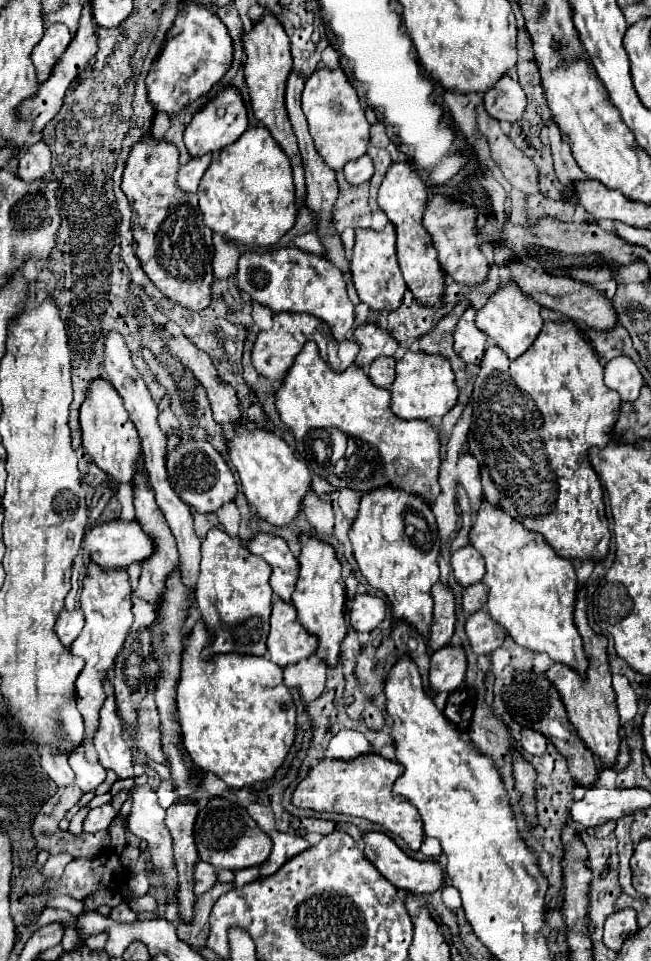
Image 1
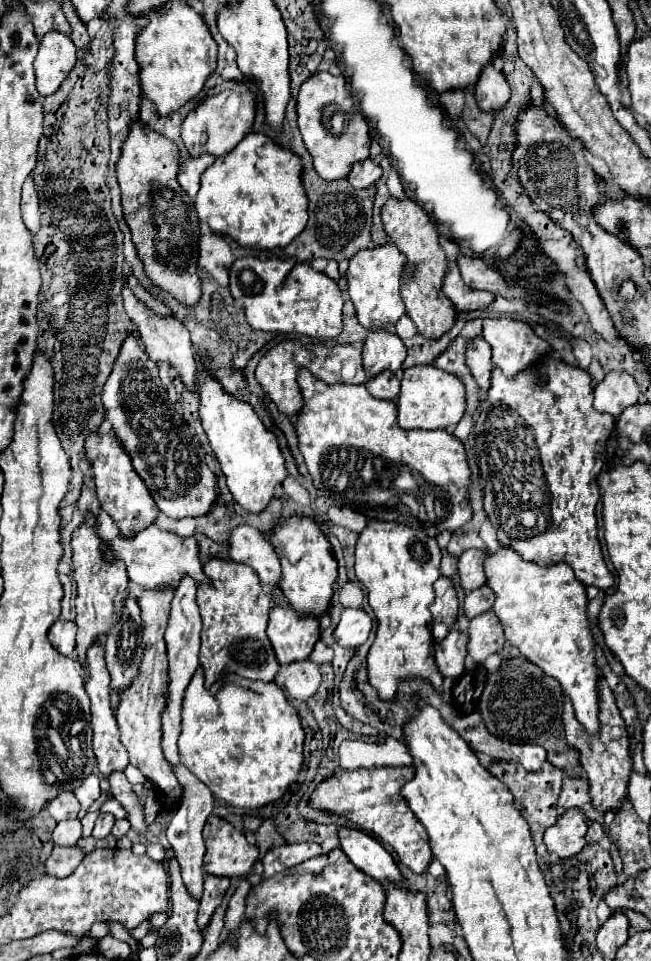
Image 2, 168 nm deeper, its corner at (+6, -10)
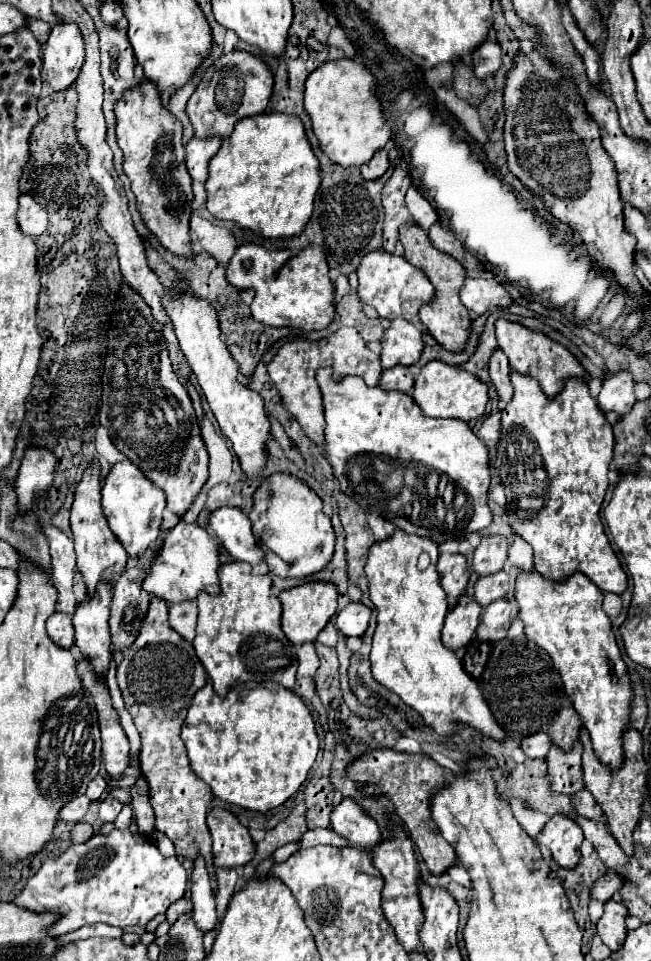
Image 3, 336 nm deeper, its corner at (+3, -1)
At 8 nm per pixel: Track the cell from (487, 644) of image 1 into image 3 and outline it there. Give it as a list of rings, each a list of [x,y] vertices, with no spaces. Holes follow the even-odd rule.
[[[498,599],[494,603],[490,603],[480,617],[480,625],[478,625],[478,639],[480,641],[498,641],[504,639],[510,627],[510,603],[506,599]]]

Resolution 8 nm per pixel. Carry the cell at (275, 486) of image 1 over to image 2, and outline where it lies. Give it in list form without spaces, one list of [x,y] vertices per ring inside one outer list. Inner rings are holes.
[[[203,366],[199,368],[199,398],[201,422],[209,436],[213,454],[217,456],[221,470],[227,476],[229,492],[245,510],[261,514],[275,496],[275,488],[287,478],[285,458],[279,450],[275,434],[263,426],[251,404],[227,394],[215,376]]]

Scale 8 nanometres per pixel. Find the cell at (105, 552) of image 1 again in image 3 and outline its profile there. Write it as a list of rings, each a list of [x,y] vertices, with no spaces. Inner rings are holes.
[[[180,519],[176,527],[166,531],[162,551],[152,561],[148,581],[144,581],[144,589],[150,595],[164,599],[170,605],[188,601],[188,599],[196,599],[198,593],[202,593],[202,591],[206,591],[210,595],[218,595],[220,593],[220,583],[218,583],[218,567],[220,567],[218,555],[220,555],[220,551],[218,549],[220,549],[218,543],[208,535],[206,529],[184,523]]]

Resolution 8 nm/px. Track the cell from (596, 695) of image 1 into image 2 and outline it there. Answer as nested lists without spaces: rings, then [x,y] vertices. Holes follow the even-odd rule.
[[[601,676],[599,678],[599,734],[589,734],[585,732],[585,728],[581,728],[581,722],[575,718],[573,710],[571,710],[571,702],[565,696],[565,710],[563,710],[563,726],[565,726],[565,738],[567,744],[573,746],[581,758],[581,766],[589,776],[589,794],[593,800],[593,806],[599,812],[607,812],[607,810],[617,810],[621,806],[621,802],[625,800],[627,792],[627,782],[629,782],[629,774],[631,774],[631,758],[629,758],[629,734],[625,730],[625,722],[615,706],[615,696],[607,686],[607,680]]]

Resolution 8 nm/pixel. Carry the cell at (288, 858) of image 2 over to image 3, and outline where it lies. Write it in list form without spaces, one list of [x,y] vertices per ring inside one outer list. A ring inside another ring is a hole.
[[[310,829],[300,839],[302,847],[314,847],[314,845],[332,845],[332,847],[348,847],[348,839],[340,837],[332,829]]]

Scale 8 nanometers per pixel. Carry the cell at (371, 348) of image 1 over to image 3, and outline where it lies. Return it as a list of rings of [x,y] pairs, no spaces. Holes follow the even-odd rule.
[[[394,319],[390,321],[390,327],[386,329],[382,337],[382,367],[390,369],[396,365],[414,365],[424,351],[422,333],[418,333],[416,325],[412,325],[406,319]]]

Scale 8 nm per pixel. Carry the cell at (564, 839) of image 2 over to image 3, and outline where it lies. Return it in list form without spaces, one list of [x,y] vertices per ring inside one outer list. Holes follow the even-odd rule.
[[[554,815],[538,835],[538,845],[552,851],[552,859],[564,867],[572,869],[580,861],[580,845],[584,841],[580,825],[564,815]]]

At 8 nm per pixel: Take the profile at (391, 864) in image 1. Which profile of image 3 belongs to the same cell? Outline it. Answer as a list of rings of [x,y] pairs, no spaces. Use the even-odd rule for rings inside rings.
[[[344,797],[330,813],[330,827],[346,837],[354,847],[374,849],[380,843],[380,827],[376,821],[352,799]]]

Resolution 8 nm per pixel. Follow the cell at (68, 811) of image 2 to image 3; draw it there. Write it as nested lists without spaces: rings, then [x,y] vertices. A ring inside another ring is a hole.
[[[84,795],[76,797],[68,805],[64,805],[64,809],[60,811],[60,819],[66,821],[66,823],[78,823],[86,815],[88,807],[90,807],[90,799],[88,797],[84,797]]]

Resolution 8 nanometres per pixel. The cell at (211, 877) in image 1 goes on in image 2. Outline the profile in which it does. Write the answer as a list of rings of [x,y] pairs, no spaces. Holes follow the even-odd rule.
[[[205,874],[205,884],[203,884],[203,896],[201,896],[201,904],[199,904],[199,916],[197,916],[197,924],[199,928],[205,928],[213,910],[221,904],[221,898],[225,894],[225,890],[229,888],[229,878],[221,878],[221,876],[209,876]]]

